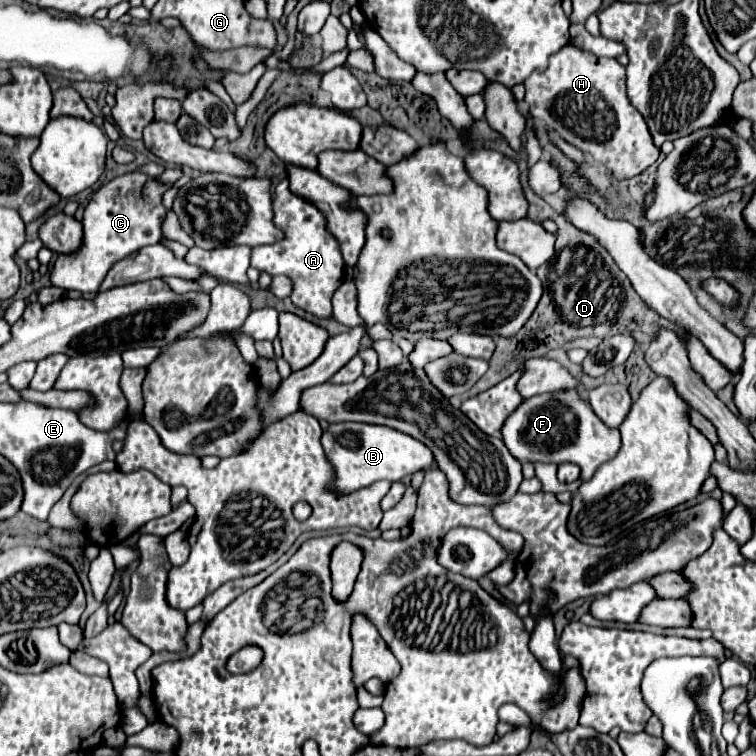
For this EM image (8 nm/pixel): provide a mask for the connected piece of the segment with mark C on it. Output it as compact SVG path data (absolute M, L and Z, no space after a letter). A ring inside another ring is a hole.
M126 173L112 179L108 185L102 185L90 199L84 209L84 237L82 249L70 257L58 255L50 281L60 289L78 289L82 293L96 293L106 271L120 259L138 251L140 247L154 245L162 239L160 223L166 215L162 207L162 193L170 185L162 185L152 177L142 173Z

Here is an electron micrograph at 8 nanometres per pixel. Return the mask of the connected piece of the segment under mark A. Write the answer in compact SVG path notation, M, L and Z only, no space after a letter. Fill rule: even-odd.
M282 179L274 189L272 199L274 211L274 225L278 225L284 233L284 239L272 245L258 245L252 247L252 261L250 265L266 271L270 275L286 275L292 281L292 303L310 311L318 317L332 317L332 295L338 285L344 281L344 259L340 255L338 241L326 231L324 215L314 207L308 205L304 199L296 197L288 189L288 179Z

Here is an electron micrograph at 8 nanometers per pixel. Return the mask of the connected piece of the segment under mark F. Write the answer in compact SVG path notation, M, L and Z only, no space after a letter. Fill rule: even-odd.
M574 391L544 393L524 399L524 403L506 419L502 437L518 461L576 463L582 469L582 483L590 481L596 469L616 457L620 449L620 431L606 427Z

